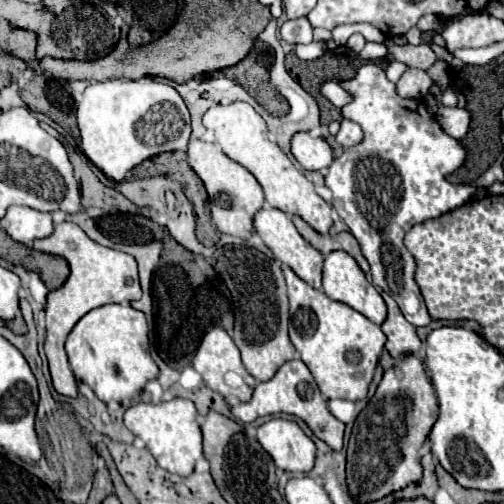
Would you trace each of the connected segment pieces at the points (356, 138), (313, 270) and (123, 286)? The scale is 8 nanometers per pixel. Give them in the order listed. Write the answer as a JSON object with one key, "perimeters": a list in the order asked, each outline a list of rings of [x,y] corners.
{"perimeters":[[[[344,119],[342,125],[340,125],[340,131],[336,135],[336,141],[340,145],[344,145],[344,147],[352,147],[352,145],[360,143],[362,141],[362,129],[360,129],[360,125],[356,125],[354,121]]],[[[264,207],[254,215],[254,231],[262,237],[266,247],[274,253],[276,259],[280,259],[284,265],[288,265],[300,279],[304,279],[314,289],[322,289],[322,253],[316,251],[294,227],[290,217],[274,207]]],[[[74,223],[72,225],[56,225],[54,233],[50,237],[34,241],[34,249],[42,251],[42,253],[64,257],[70,263],[70,277],[64,283],[64,287],[48,293],[44,351],[46,351],[48,363],[50,363],[54,389],[64,397],[78,397],[76,377],[70,369],[68,355],[64,351],[66,337],[88,311],[108,305],[108,303],[130,303],[130,301],[140,299],[142,291],[140,291],[140,283],[138,283],[136,261],[128,253],[98,245]]]]}

